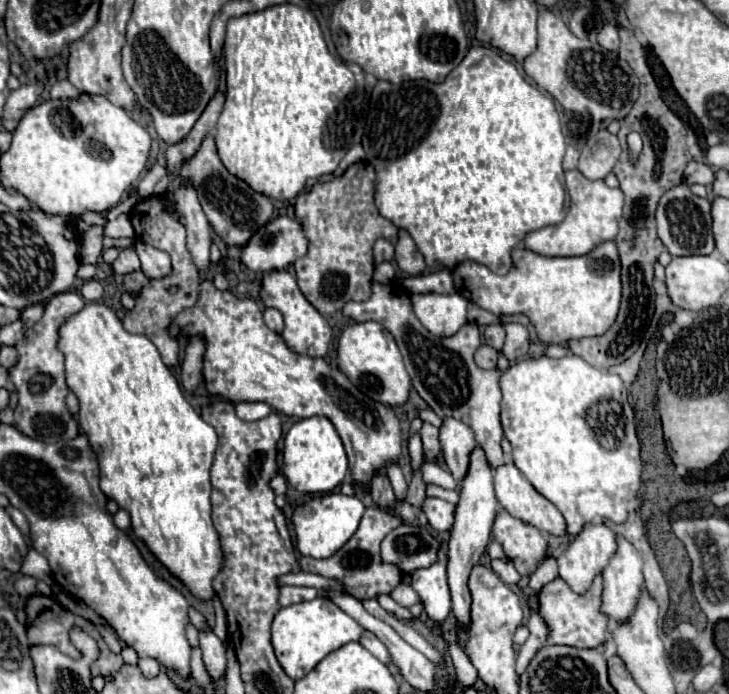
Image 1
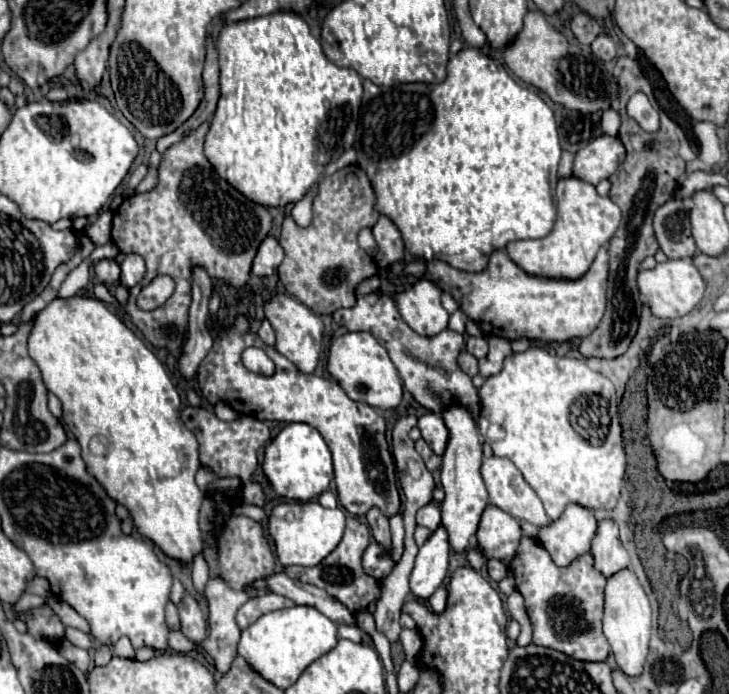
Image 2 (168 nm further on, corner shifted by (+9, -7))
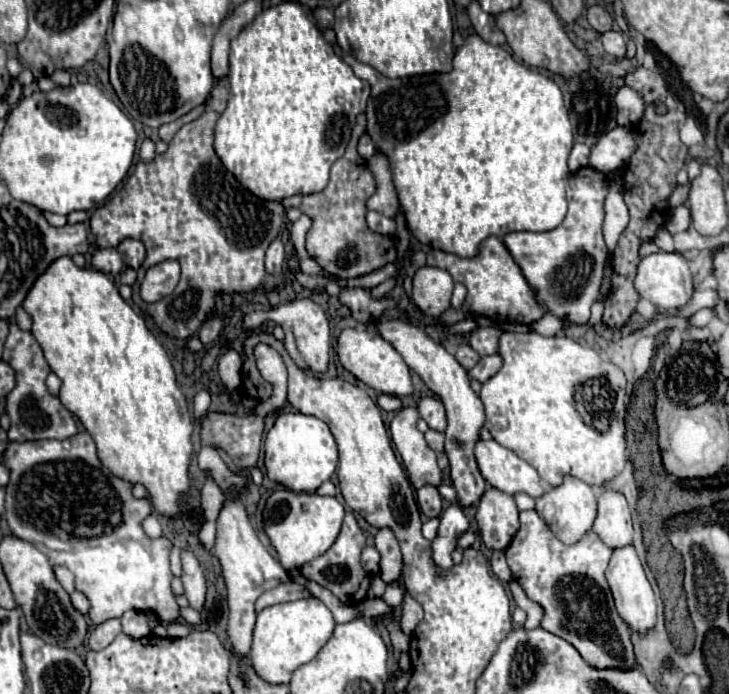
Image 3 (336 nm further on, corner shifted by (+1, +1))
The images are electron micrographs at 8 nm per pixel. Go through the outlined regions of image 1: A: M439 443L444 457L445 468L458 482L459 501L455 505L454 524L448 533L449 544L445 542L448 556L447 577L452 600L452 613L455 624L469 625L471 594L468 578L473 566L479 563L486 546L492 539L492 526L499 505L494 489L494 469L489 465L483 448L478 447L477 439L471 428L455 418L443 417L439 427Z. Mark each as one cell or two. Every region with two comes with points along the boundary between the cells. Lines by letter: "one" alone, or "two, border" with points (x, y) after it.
A: two, border (477, 447), (470, 452), (465, 475), (459, 482)

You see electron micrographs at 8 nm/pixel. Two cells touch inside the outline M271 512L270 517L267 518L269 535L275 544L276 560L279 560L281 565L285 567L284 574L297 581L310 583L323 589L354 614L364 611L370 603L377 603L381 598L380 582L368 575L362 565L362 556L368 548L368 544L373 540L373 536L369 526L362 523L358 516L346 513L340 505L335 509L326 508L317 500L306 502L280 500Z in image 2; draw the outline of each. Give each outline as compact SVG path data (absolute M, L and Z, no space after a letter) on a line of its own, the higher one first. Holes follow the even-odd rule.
M317 500L306 502L278 501L267 518L269 535L275 544L274 554L283 567L300 565L314 567L326 558L342 541L346 530L347 513L339 505L329 509Z
M347 513L346 530L342 541L338 547L334 548L323 561L314 565L314 567L302 567L300 565L289 565L285 567L283 573L288 577L304 583L310 583L319 589L323 589L343 603L354 614L364 611L370 603L377 603L381 598L381 585L377 579L368 575L363 569L362 556L373 540L370 528L358 519L358 516Z

